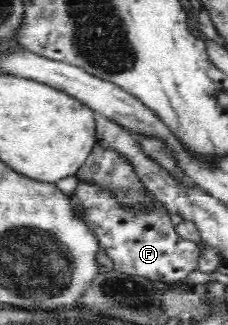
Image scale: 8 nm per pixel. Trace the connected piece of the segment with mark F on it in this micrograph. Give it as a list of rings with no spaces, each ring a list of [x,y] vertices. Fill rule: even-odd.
[[[79,183],[75,196],[84,210],[85,224],[112,260],[114,270],[158,280],[160,284],[168,285],[182,283],[186,276],[196,269],[200,260],[200,246],[204,246],[204,242],[196,244],[176,234],[168,209],[156,199],[155,204],[149,207],[148,214],[138,214],[136,217],[133,212],[119,208],[115,194],[100,187]]]

